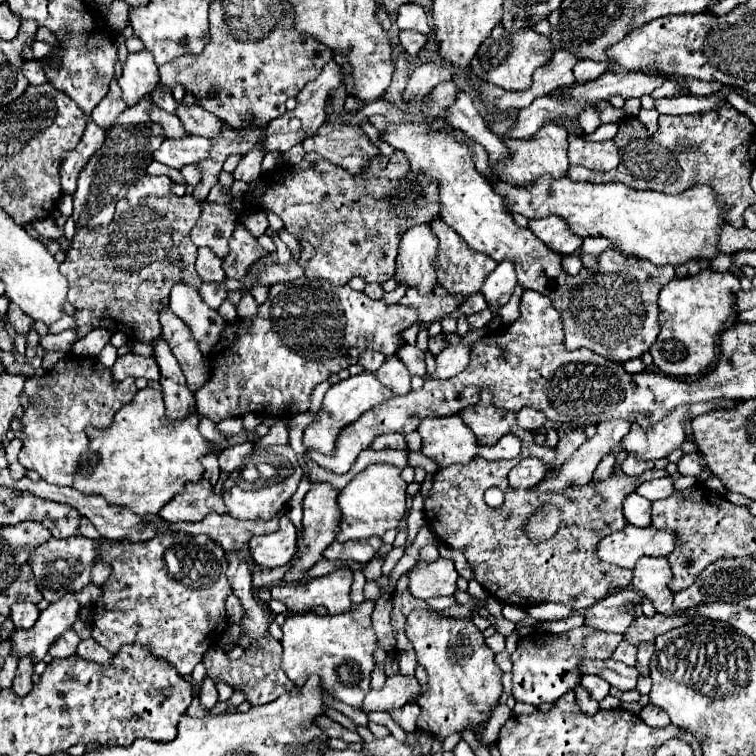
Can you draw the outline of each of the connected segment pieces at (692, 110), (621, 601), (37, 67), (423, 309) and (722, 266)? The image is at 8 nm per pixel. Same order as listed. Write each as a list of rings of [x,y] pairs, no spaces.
[[[683,94],[683,96],[655,100],[655,110],[659,114],[699,114],[699,112],[717,108],[721,102],[723,102],[721,96],[699,98],[699,96],[691,96],[691,94],[685,96]]]
[[[625,588],[625,590],[617,590],[613,594],[609,594],[607,598],[603,598],[601,602],[589,606],[583,612],[585,624],[593,626],[601,632],[615,632],[615,634],[623,634],[625,628],[629,628],[629,624],[643,616],[641,610],[641,594],[633,588]]]
[[[37,58],[25,62],[23,64],[23,72],[25,72],[25,78],[29,80],[29,84],[43,84],[43,82],[47,82],[43,66],[41,66],[41,62]]]
[[[409,288],[407,294],[399,300],[399,304],[417,308],[419,310],[419,320],[423,324],[429,324],[429,322],[443,320],[445,316],[453,314],[463,300],[465,300],[463,296],[453,296],[453,294],[447,294],[445,298],[437,298],[437,296],[427,298],[427,296],[419,294],[415,288]]]
[[[720,253],[718,256],[710,260],[710,267],[714,271],[725,272],[728,271],[732,264],[732,256],[727,253]]]

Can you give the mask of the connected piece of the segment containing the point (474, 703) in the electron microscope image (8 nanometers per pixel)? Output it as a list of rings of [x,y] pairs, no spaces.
[[[417,610],[409,614],[405,634],[417,652],[417,662],[425,666],[429,676],[427,692],[417,698],[421,706],[417,728],[441,742],[453,732],[461,734],[469,730],[477,736],[503,692],[503,672],[493,662],[495,654],[485,644],[481,630],[471,620],[447,620],[433,610]]]

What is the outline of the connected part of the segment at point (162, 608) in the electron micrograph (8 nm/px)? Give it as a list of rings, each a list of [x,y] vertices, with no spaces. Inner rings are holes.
[[[157,532],[147,542],[129,542],[129,540],[101,540],[99,542],[99,560],[109,564],[111,574],[101,586],[101,596],[91,606],[91,630],[93,638],[107,648],[111,654],[125,644],[139,642],[147,646],[153,656],[167,660],[171,666],[177,668],[181,676],[191,674],[193,668],[203,660],[203,654],[219,644],[219,638],[227,632],[227,614],[225,614],[225,600],[233,592],[227,582],[227,558],[225,550],[213,542],[205,534],[185,534],[185,532]],[[175,550],[179,554],[179,572],[171,574],[165,562],[165,554]]]

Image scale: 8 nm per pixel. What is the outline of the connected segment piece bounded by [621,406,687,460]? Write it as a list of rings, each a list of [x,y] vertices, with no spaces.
[[[687,406],[675,408],[649,430],[643,430],[633,424],[631,432],[625,436],[625,440],[621,440],[621,450],[637,456],[639,460],[667,458],[685,442],[685,430],[681,426],[681,418],[685,416],[685,412]]]

